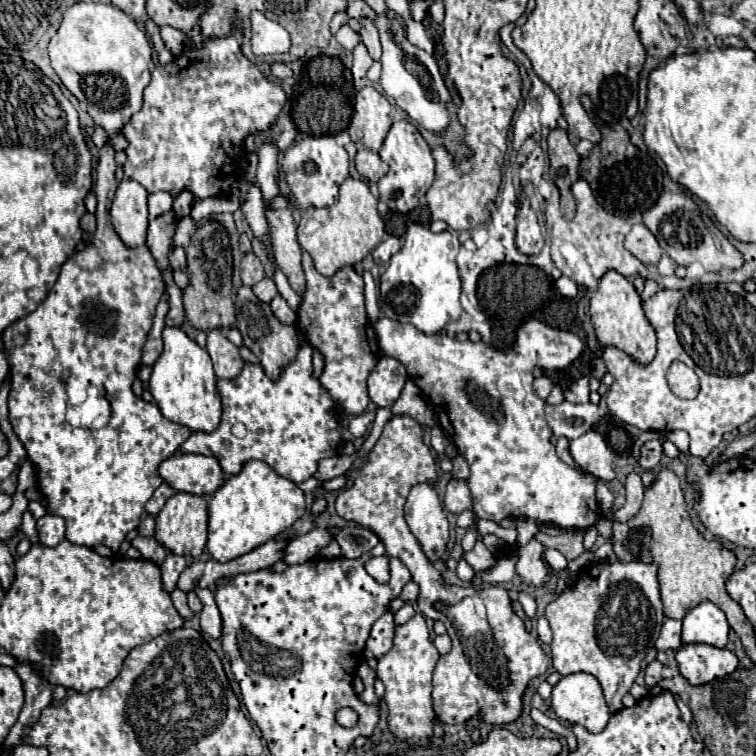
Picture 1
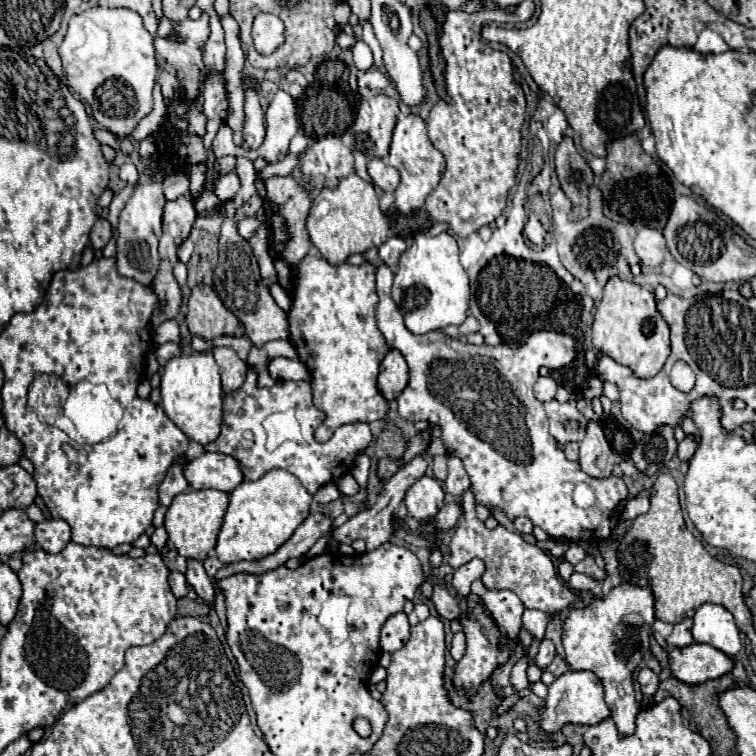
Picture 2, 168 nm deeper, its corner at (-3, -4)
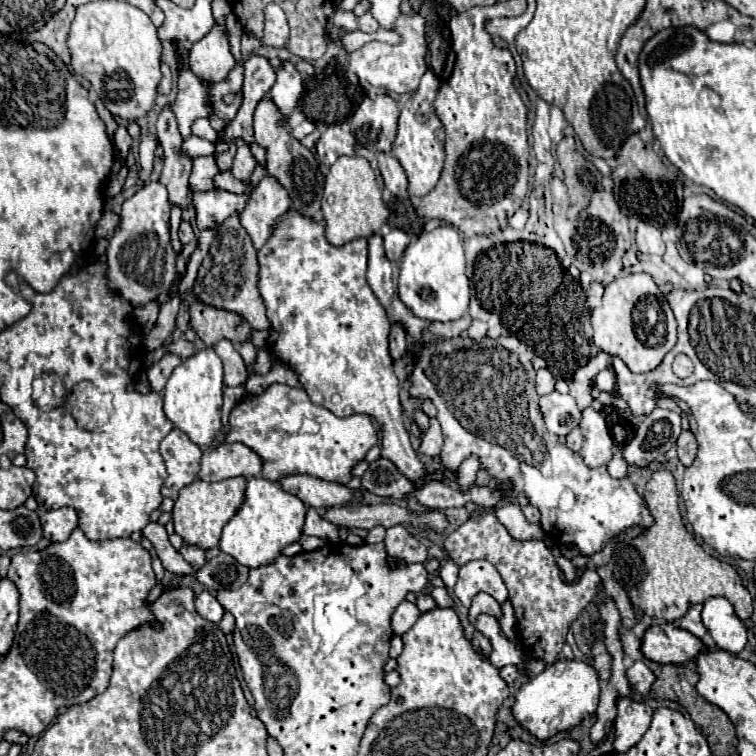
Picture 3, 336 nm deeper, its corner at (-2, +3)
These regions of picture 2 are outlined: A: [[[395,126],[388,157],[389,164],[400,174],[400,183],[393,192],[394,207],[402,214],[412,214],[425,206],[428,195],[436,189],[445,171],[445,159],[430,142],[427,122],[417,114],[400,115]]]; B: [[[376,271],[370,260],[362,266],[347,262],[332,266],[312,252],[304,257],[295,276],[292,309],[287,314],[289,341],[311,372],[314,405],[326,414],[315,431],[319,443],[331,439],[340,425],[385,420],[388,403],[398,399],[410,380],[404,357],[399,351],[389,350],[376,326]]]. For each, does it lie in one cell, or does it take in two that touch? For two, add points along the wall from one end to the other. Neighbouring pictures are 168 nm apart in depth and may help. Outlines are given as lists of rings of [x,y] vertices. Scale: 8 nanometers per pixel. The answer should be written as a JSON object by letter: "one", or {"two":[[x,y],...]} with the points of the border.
{"A":"one","B":{"two":[[389,350],[381,360],[376,372],[376,388],[388,402]]}}

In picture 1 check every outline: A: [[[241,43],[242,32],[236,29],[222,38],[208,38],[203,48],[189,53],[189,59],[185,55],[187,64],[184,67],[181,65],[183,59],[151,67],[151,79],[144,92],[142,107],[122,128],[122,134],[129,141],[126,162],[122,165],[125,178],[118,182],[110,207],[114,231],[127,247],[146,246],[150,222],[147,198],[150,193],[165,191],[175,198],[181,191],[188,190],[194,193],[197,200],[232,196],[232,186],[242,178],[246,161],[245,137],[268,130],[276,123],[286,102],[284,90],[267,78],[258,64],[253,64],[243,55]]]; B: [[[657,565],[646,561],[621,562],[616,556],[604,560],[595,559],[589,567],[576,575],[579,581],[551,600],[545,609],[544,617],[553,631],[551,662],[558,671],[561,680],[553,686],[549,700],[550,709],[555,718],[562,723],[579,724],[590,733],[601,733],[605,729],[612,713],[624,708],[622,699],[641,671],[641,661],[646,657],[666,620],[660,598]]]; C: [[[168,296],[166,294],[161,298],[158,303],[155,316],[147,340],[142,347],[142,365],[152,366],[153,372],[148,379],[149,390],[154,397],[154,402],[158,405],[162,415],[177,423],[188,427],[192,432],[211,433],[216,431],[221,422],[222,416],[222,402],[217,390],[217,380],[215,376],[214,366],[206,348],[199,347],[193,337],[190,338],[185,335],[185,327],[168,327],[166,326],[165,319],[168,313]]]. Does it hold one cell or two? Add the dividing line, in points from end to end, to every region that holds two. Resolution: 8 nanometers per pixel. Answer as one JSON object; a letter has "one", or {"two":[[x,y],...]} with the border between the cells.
{"A":{"two":[[125,177],[136,180],[149,193]]},"B":{"two":[[562,676],[578,671],[588,672],[599,683],[606,707],[611,714]]},"C":{"two":[[165,325],[161,333],[163,341],[162,350],[152,366]]}}

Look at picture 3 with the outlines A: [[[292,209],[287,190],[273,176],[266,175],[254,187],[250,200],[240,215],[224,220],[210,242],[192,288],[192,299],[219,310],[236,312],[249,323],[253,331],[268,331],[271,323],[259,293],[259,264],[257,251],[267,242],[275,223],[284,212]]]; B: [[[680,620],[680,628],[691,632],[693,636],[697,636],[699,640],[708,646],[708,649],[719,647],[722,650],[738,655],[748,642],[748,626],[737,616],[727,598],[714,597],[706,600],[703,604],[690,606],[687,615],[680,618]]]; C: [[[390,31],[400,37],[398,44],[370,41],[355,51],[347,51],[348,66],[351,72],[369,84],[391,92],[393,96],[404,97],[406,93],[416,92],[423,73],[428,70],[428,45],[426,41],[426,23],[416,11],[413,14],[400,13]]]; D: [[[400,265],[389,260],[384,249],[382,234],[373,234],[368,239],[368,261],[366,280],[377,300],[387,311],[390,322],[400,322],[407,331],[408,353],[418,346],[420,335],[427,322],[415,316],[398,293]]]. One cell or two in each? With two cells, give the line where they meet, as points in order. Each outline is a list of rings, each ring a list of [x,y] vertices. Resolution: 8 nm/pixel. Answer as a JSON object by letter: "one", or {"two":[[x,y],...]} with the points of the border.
{"A":{"two":[[240,215],[240,225],[257,250]]},"B":{"two":[[703,604],[701,620],[715,646]]},"C":"one","D":"one"}

